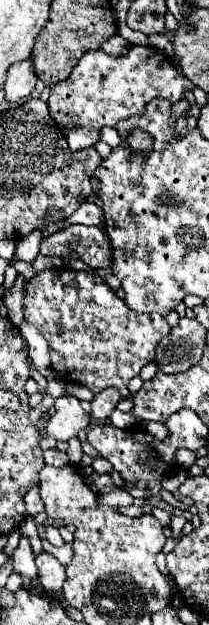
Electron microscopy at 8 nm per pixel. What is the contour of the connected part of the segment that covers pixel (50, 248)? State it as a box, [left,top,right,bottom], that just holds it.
[39,225,111,269]

